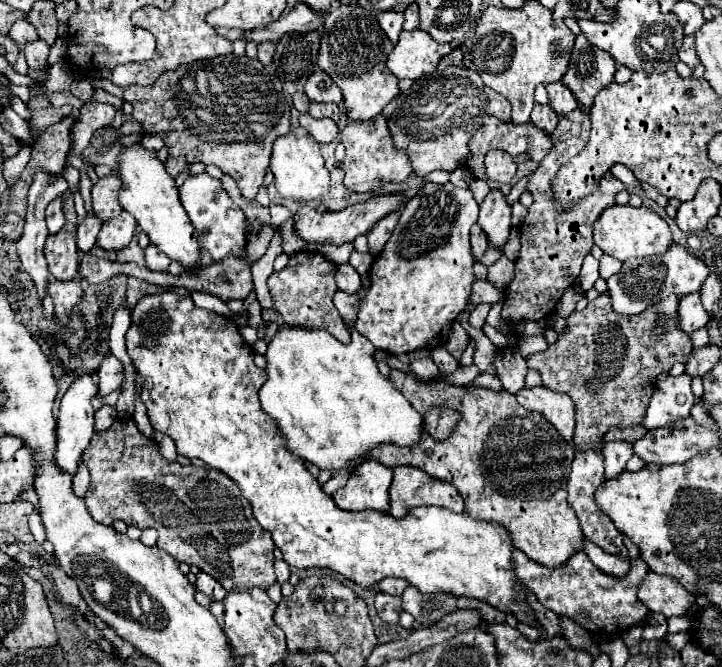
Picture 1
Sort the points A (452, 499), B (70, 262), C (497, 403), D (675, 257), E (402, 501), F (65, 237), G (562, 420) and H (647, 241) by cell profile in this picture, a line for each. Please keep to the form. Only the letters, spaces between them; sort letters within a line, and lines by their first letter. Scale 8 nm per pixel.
A E
B F
C
D
G
H

